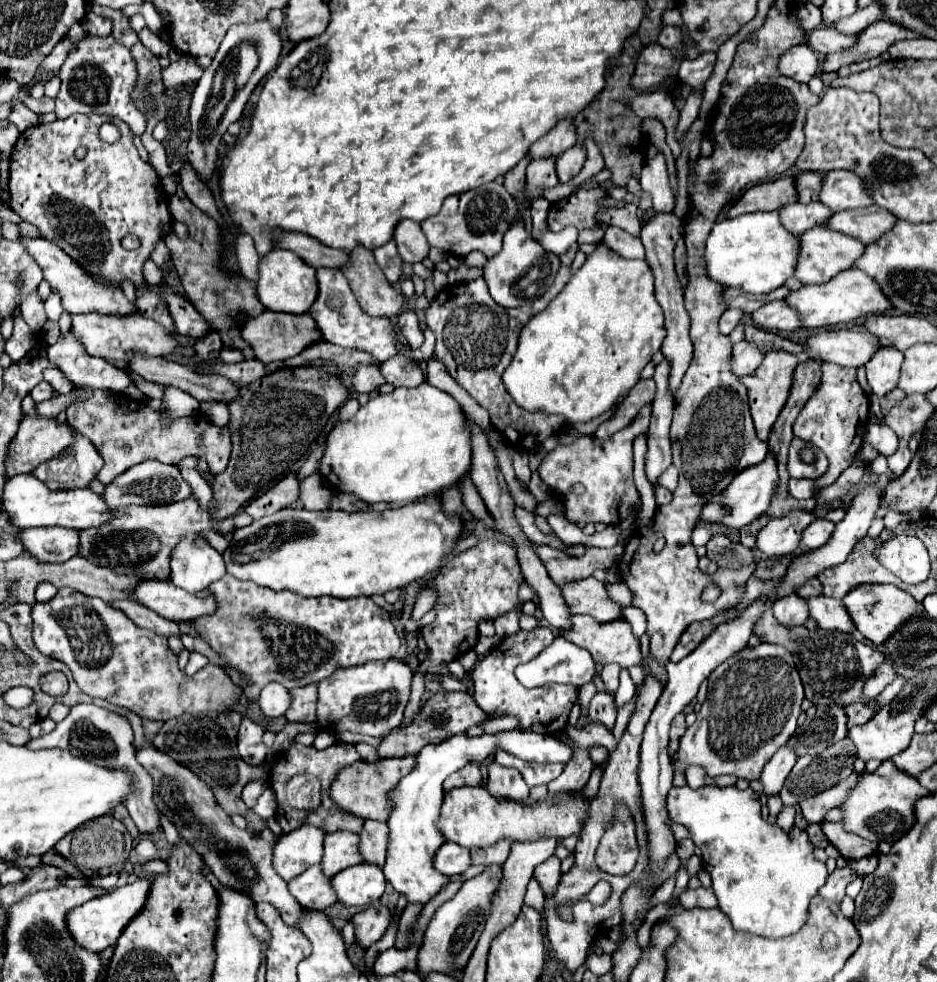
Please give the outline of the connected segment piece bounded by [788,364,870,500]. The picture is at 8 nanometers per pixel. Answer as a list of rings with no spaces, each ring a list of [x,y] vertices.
[[[822,364],[822,382],[814,390],[814,394],[808,398],[804,408],[800,410],[794,422],[794,434],[816,444],[826,454],[828,470],[816,480],[810,480],[810,478],[792,480],[790,478],[788,490],[794,498],[798,500],[812,498],[818,486],[830,486],[854,462],[854,456],[858,454],[864,442],[864,432],[868,426],[868,412],[870,412],[870,402],[856,380],[856,368]]]

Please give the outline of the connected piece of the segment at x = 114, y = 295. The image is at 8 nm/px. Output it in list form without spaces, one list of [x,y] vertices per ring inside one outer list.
[[[20,236],[18,242],[26,248],[26,252],[34,258],[34,262],[42,268],[44,280],[50,284],[52,292],[60,294],[62,300],[62,308],[70,314],[82,314],[82,312],[102,312],[102,314],[128,314],[128,312],[136,312],[136,306],[132,306],[122,288],[120,286],[104,286],[94,282],[92,278],[88,278],[88,274],[84,274],[84,270],[80,270],[80,266],[76,266],[76,262],[72,262],[72,258],[68,258],[68,254],[64,254],[58,246],[54,246],[52,242],[48,242],[46,238],[28,238],[28,236]]]

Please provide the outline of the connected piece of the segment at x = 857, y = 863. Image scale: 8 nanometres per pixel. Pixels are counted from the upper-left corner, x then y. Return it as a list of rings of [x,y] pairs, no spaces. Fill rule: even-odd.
[[[872,854],[872,856],[862,858],[862,860],[850,860],[848,866],[850,866],[860,878],[864,878],[866,874],[870,874],[870,872],[876,870],[876,866],[878,866],[878,858],[880,858],[880,854]]]

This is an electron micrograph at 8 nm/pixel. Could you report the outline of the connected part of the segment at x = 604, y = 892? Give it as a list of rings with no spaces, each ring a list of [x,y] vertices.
[[[599,881],[586,895],[586,899],[593,904],[602,905],[610,895],[611,887],[606,881]]]

